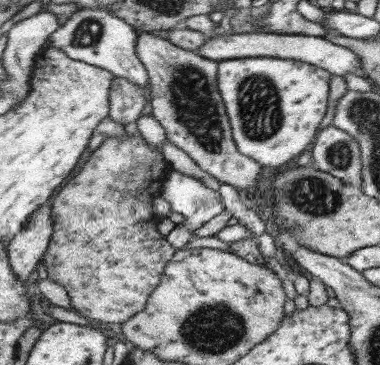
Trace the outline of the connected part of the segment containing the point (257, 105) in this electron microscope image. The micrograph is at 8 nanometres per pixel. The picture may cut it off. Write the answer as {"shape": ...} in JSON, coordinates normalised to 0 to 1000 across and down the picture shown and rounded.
{"shape":[[[645,156],[584,164],[576,200],[576,249],[592,271],[592,293],[611,337],[613,375],[634,422],[684,444],[692,455],[739,460],[776,452],[782,427],[797,422],[829,389],[834,351],[845,345],[866,285],[866,219],[871,203],[824,173],[787,162],[734,156]]]}

